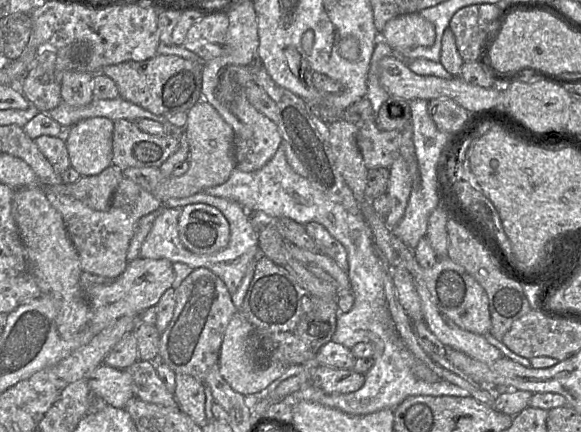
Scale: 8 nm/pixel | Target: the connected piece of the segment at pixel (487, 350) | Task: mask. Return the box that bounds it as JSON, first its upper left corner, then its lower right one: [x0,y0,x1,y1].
[415,278,503,363]

